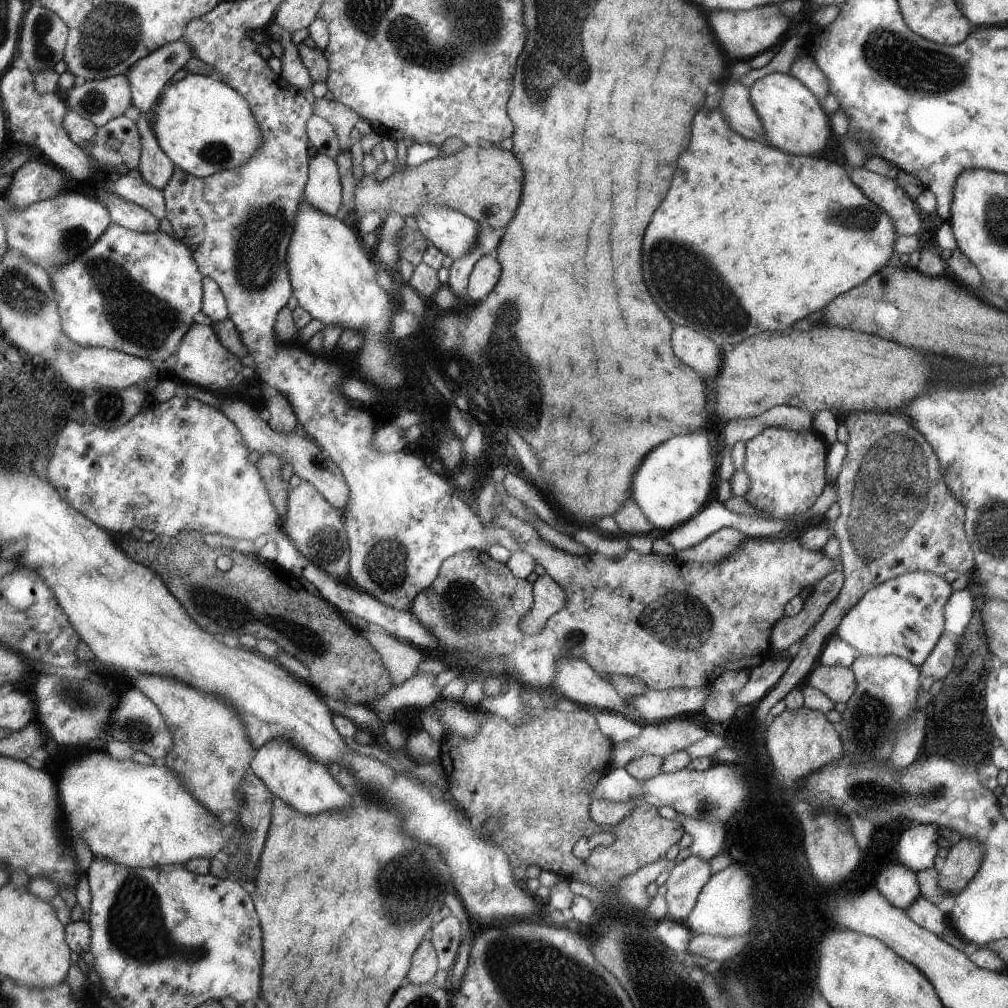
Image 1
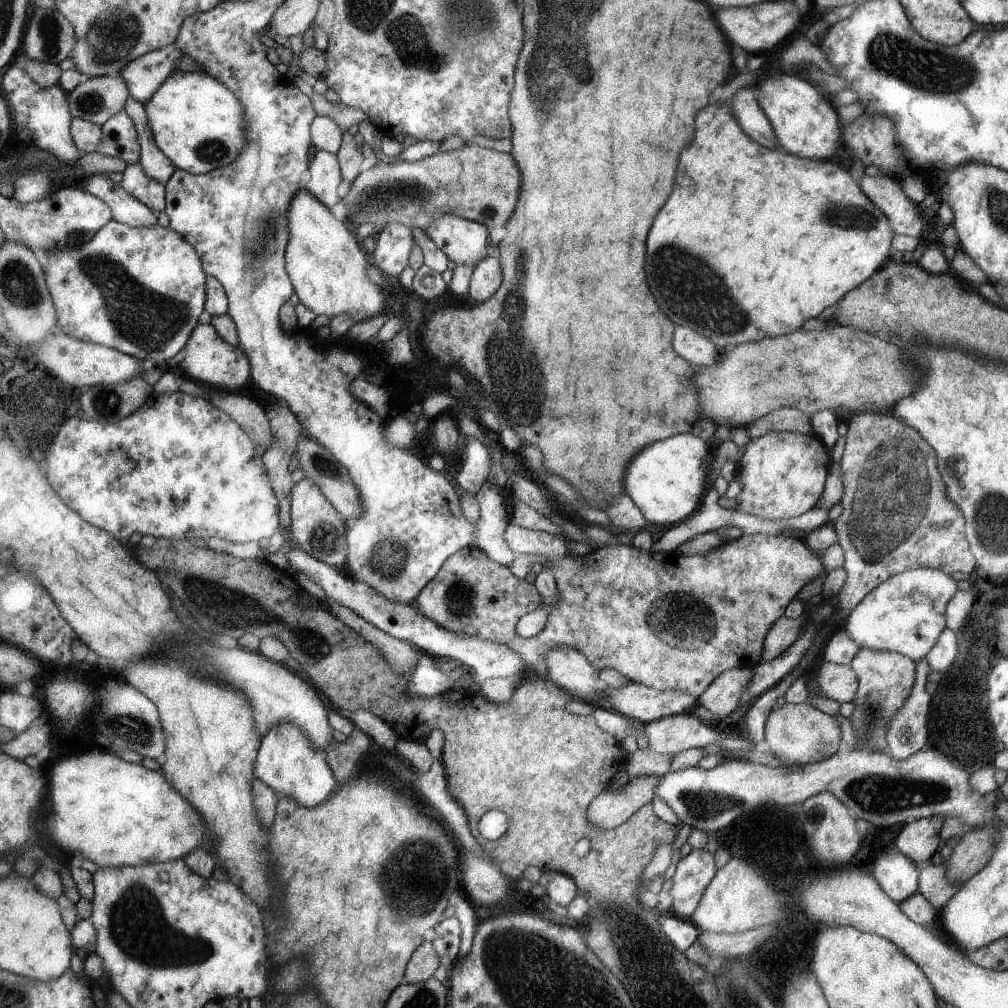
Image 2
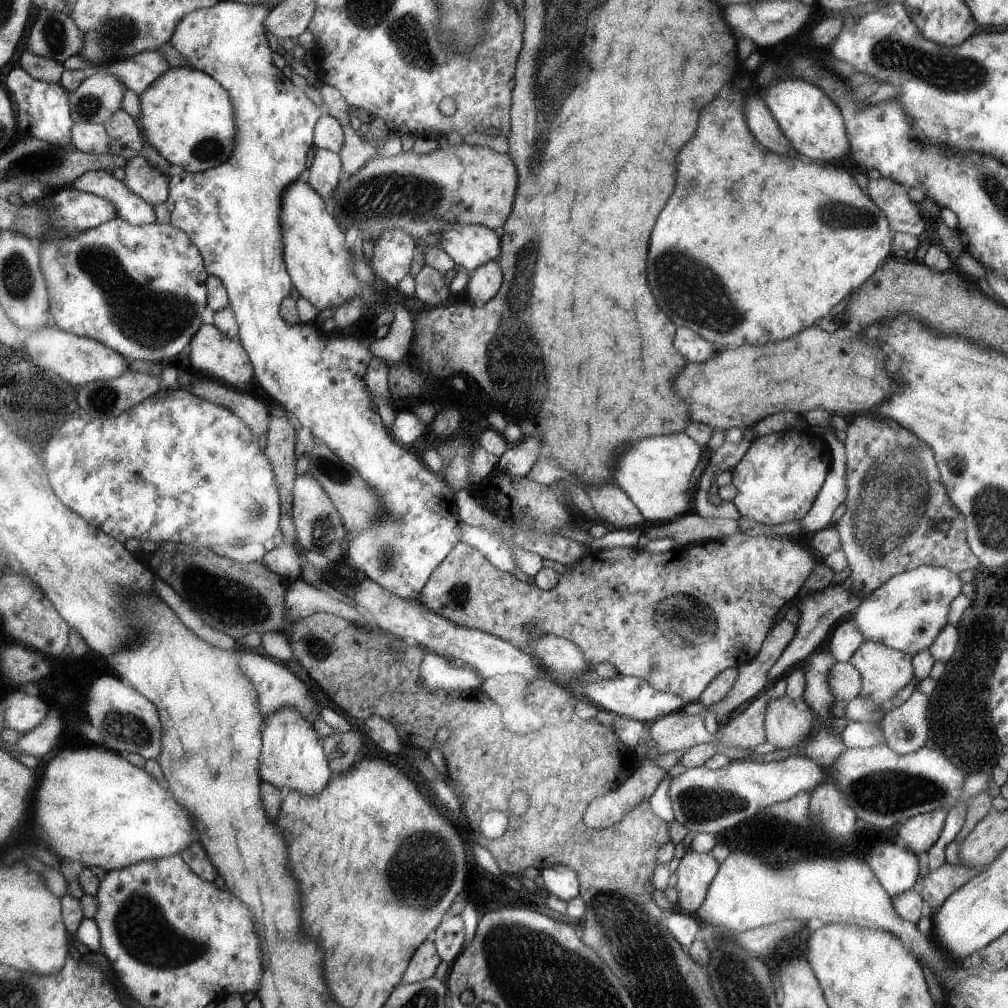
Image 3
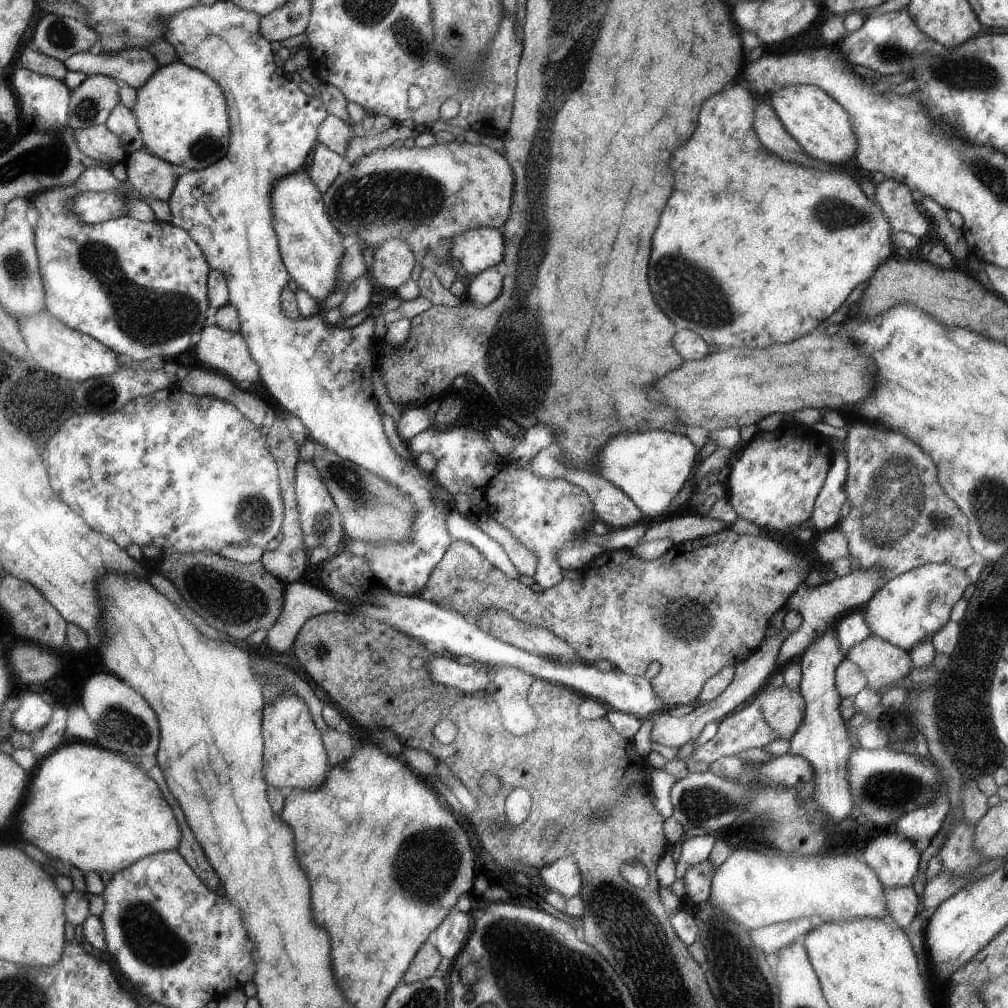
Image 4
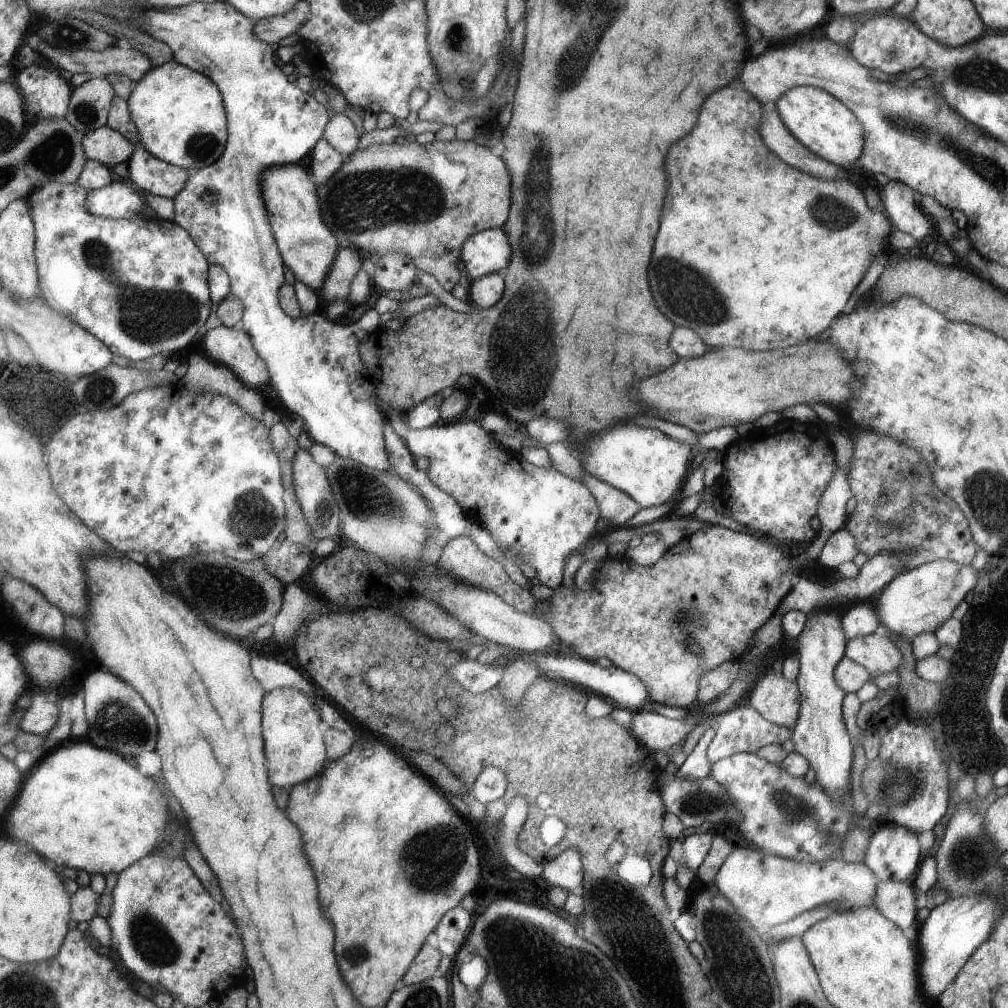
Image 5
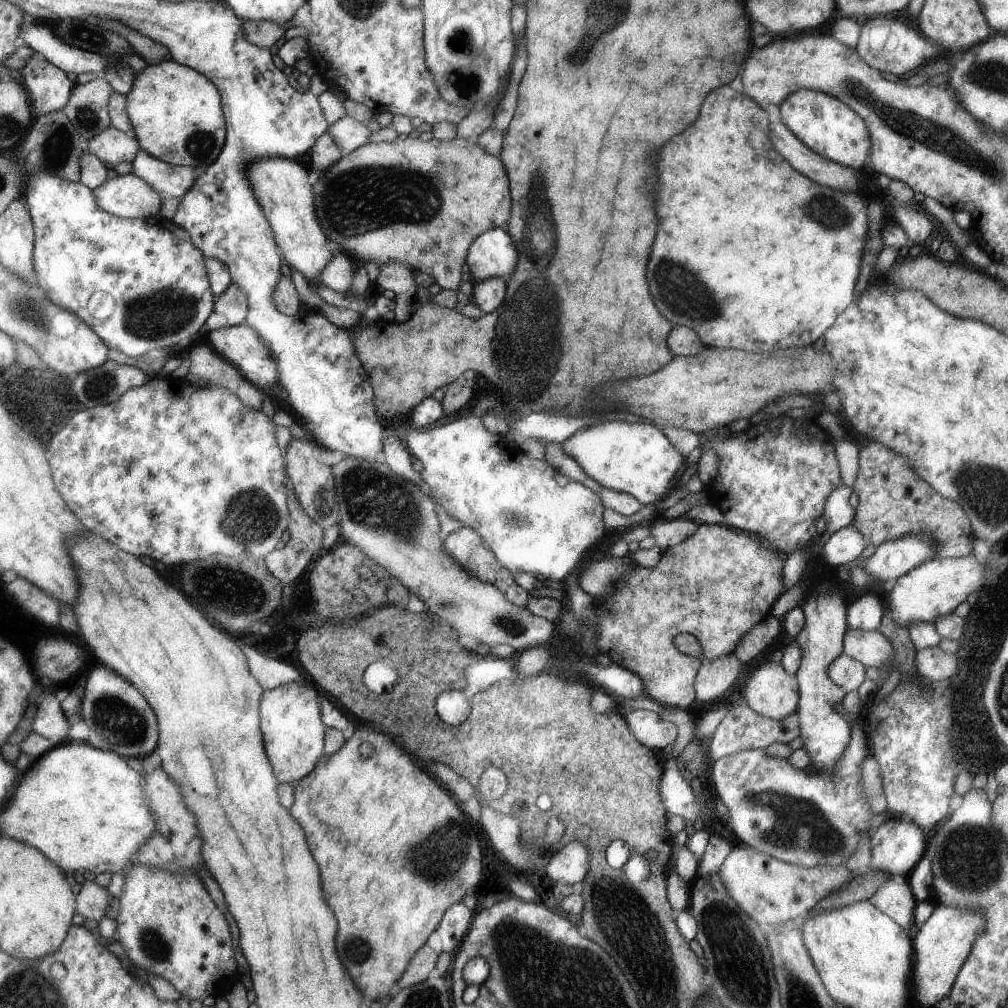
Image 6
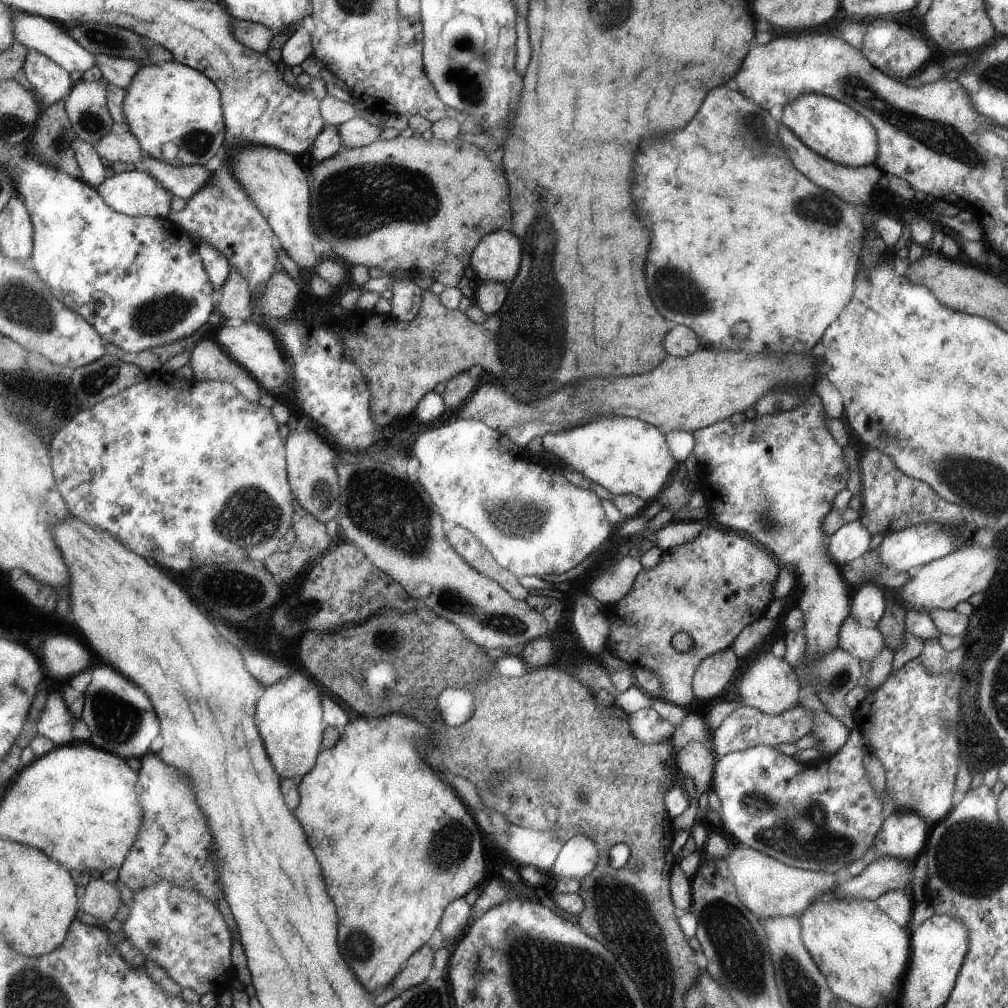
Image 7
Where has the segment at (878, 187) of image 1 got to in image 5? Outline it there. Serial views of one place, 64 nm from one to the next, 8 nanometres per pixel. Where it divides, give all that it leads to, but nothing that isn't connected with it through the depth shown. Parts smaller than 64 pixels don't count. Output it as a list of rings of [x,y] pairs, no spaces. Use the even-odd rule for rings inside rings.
[[[889,181],[882,188],[880,207],[888,216],[888,220],[891,220],[894,230],[910,234],[919,243],[924,244],[929,239],[928,232],[932,223],[914,198],[914,192],[907,184]]]

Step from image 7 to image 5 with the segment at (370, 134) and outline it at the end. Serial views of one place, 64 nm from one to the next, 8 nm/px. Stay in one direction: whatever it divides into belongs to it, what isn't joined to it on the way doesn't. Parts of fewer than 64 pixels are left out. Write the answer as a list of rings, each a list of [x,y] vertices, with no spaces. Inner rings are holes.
[[[342,112],[332,116],[327,124],[327,130],[323,138],[330,141],[343,154],[344,158],[347,158],[358,148],[362,135],[359,134],[350,118]]]

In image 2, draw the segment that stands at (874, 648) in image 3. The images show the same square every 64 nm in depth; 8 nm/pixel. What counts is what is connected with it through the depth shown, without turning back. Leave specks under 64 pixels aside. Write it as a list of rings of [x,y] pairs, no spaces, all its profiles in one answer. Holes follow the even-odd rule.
[[[861,649],[850,666],[858,676],[859,684],[855,699],[851,701],[856,708],[849,718],[857,735],[856,748],[886,752],[886,736],[890,722],[914,689],[916,663],[896,652]]]

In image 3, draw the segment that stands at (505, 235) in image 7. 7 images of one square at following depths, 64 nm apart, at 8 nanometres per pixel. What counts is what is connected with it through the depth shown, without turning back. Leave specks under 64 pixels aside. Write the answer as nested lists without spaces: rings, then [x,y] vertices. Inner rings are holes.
[[[447,222],[437,248],[446,252],[457,268],[470,272],[501,254],[502,238],[490,228],[481,225]]]

